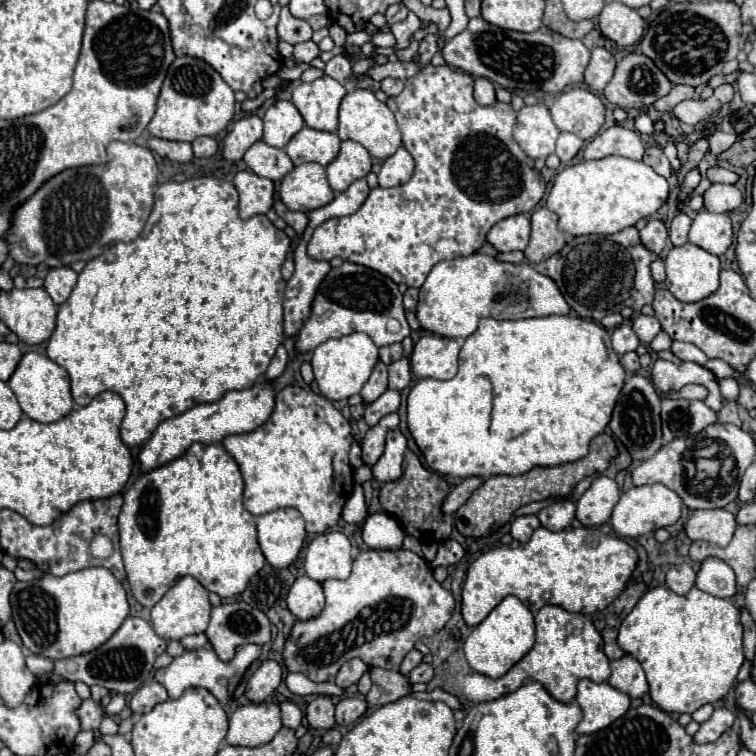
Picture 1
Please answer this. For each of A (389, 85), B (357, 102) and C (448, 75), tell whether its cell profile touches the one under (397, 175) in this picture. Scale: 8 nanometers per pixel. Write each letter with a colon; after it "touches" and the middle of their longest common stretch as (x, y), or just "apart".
A: apart
B: touches (391, 155)
C: touches (411, 175)

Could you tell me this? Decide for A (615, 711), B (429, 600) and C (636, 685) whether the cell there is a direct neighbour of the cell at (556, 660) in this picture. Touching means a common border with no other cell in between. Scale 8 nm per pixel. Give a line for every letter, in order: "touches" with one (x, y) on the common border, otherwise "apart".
A: touches (591, 680)
B: apart
C: touches (610, 670)

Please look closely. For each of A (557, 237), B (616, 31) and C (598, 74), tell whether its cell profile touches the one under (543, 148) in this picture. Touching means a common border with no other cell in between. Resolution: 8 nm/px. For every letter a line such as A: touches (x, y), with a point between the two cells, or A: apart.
A: apart
B: apart
C: apart

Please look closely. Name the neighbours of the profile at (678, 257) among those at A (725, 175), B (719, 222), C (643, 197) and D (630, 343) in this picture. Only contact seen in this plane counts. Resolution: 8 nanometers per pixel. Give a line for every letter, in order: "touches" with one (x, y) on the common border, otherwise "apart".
A: apart
B: touches (703, 248)
C: apart
D: apart

